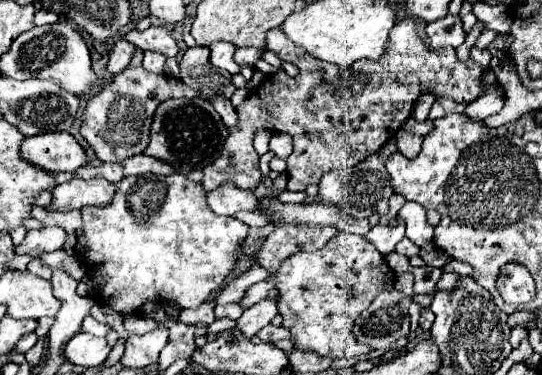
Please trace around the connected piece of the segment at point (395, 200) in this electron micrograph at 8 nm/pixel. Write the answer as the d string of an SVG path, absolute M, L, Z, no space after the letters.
M393 194L389 199L389 213L387 214L387 219L381 219L379 224L389 224L389 221L397 216L399 209L405 204L405 198L400 194Z

